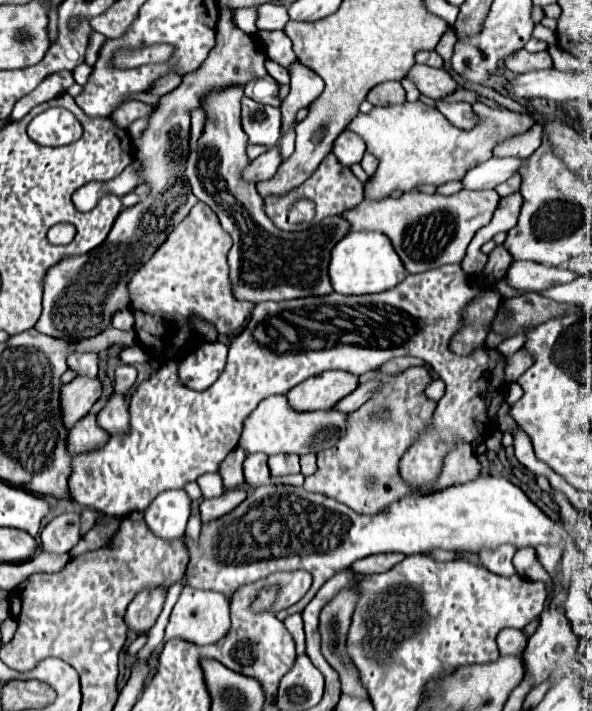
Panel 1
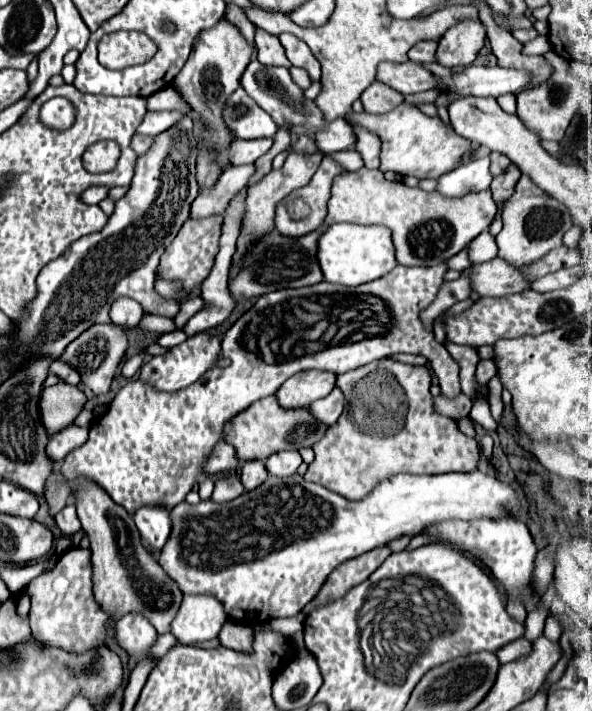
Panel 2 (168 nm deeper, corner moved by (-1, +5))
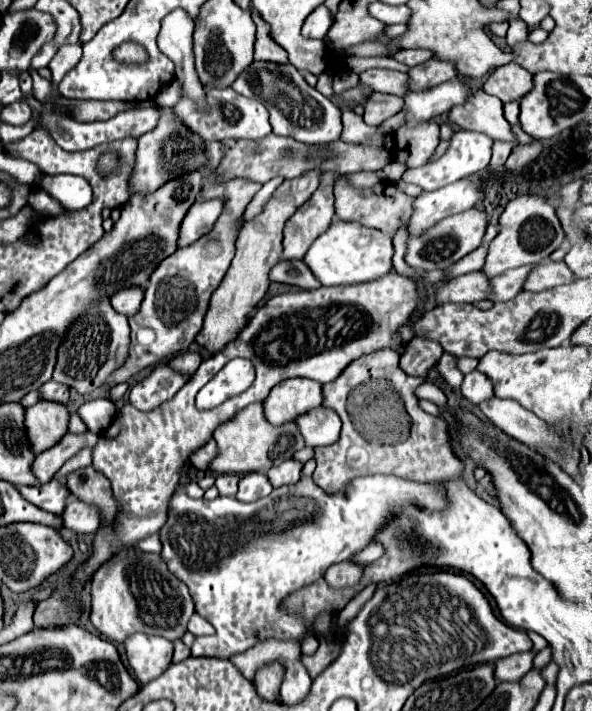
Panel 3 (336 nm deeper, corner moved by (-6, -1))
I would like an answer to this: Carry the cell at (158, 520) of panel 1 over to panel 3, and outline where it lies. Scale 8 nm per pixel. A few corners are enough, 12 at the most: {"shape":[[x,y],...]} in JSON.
{"shape":[[160,534],[146,536],[138,542],[144,552],[160,554]]}

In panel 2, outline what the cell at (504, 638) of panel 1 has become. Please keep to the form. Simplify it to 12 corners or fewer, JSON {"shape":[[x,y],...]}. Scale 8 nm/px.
{"shape":[[519,638],[497,652],[501,664],[531,654],[531,642]]}

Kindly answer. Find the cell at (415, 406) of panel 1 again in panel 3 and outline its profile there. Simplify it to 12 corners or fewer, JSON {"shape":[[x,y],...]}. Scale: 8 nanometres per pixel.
{"shape":[[398,352],[322,386],[340,440],[316,448],[328,494],[368,474],[462,476],[448,422],[418,406],[426,378]]}

